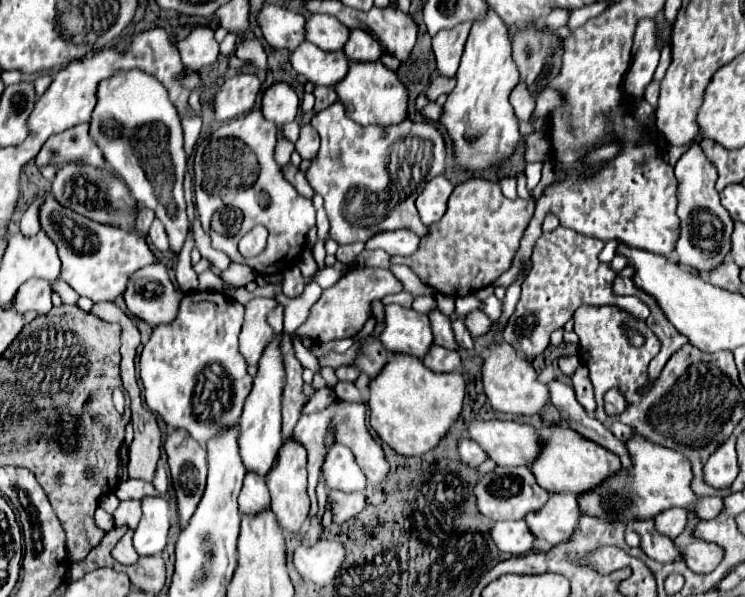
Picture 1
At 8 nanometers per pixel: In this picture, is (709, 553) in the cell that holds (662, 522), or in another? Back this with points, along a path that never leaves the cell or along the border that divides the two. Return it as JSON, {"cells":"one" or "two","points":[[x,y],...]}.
{"cells":"two","points":[[674,540],[685,530],[687,524],[686,508]]}

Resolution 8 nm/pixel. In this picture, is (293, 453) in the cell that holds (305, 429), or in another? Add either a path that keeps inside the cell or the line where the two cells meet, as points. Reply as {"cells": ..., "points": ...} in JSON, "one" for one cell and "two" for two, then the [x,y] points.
{"cells":"two","points":[[291,439],[295,440],[297,443],[300,443],[305,448],[306,451],[306,468],[308,471],[307,495],[310,499],[310,517]]}

